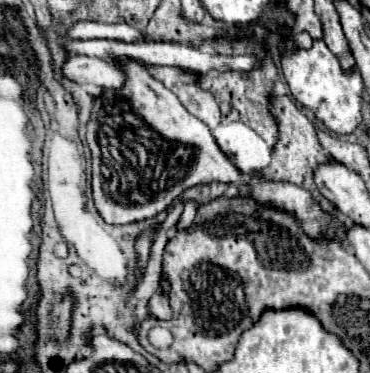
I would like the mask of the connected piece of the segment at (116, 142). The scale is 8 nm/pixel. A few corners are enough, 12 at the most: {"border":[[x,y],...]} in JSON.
{"border":[[143,63],[87,123],[105,223],[151,219],[221,181],[297,215],[345,225],[309,191],[239,173],[209,127]]}

